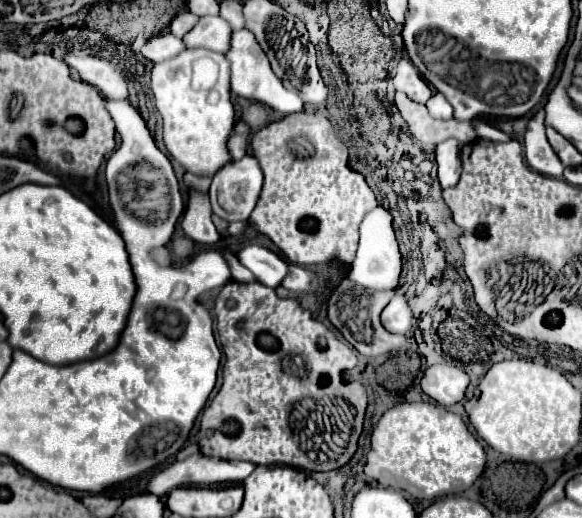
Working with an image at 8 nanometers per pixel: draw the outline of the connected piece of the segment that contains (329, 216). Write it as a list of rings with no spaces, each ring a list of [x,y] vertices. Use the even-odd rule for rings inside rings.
[[[301,111],[295,115],[285,115],[279,121],[269,123],[251,137],[253,157],[259,161],[265,181],[263,191],[257,199],[257,205],[249,217],[249,223],[263,235],[267,235],[291,263],[315,265],[339,259],[349,265],[355,259],[359,223],[363,217],[377,207],[377,199],[365,177],[349,167],[349,151],[333,133],[333,125],[321,113]],[[311,221],[313,227],[305,229],[305,223]]]

